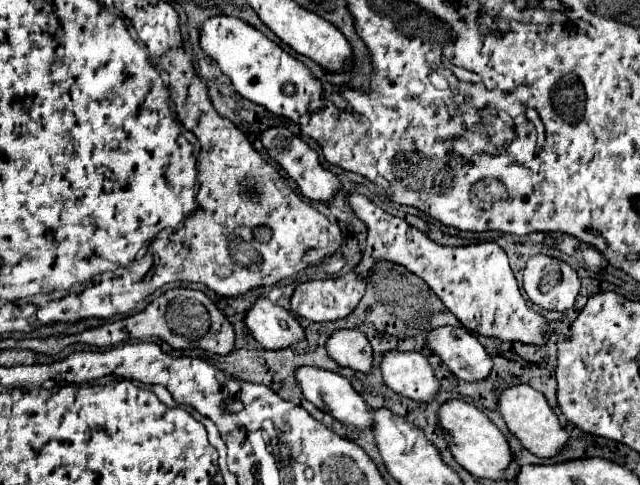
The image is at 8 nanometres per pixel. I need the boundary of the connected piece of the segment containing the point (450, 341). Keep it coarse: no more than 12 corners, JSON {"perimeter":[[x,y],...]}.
{"perimeter":[[458,326],[428,334],[428,348],[466,382],[486,380],[492,356]]}

